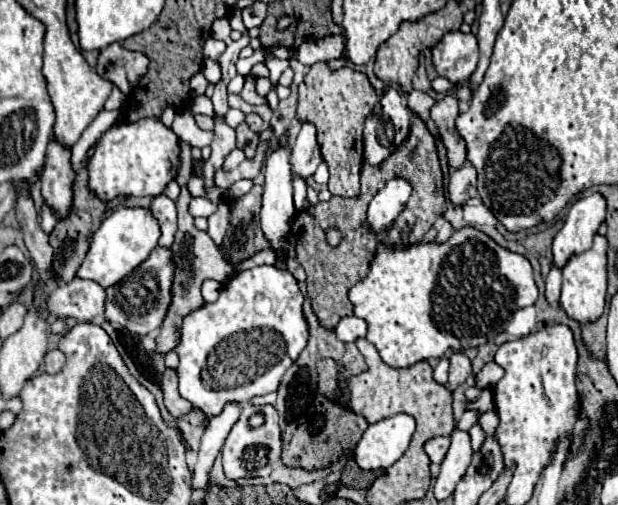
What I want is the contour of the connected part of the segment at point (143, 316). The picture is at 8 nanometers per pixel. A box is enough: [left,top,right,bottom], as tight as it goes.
[105,246,175,336]

